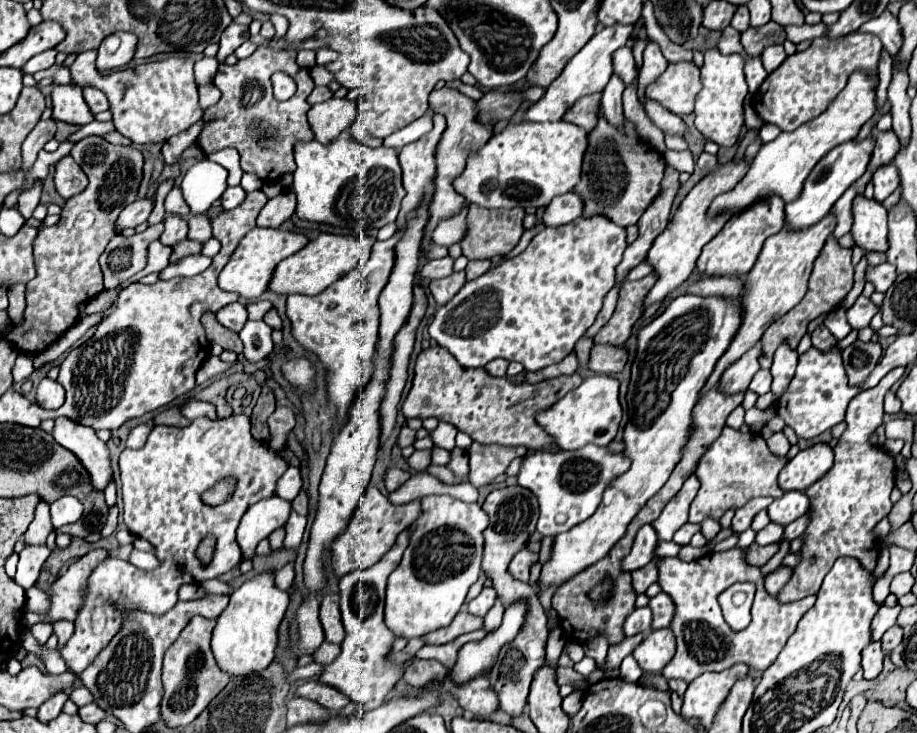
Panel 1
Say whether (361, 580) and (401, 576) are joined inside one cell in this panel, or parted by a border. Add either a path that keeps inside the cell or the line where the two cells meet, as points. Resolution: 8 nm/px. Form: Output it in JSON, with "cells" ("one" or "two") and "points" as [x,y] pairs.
{"cells":"two","points":[[395,638],[394,633],[386,627],[384,621],[385,590],[390,573],[398,567],[404,551],[408,548],[413,526]]}

